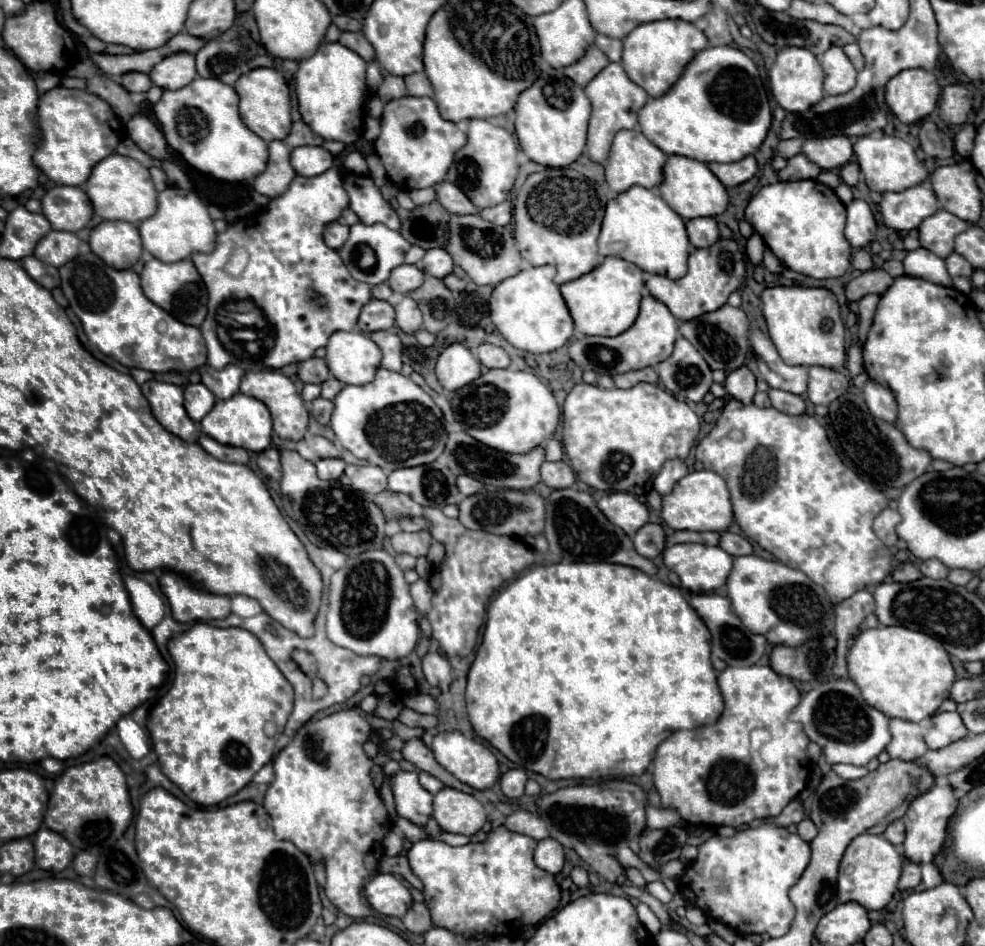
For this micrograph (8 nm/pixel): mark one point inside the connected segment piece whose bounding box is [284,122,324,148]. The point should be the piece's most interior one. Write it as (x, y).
(301, 134)

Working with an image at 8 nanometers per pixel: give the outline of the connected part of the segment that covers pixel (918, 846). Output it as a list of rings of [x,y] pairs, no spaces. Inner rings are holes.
[[[936,784],[932,786],[930,792],[918,796],[906,816],[902,818],[906,824],[906,840],[904,840],[904,858],[910,858],[912,862],[918,864],[928,864],[936,858],[936,854],[940,852],[944,840],[946,840],[946,828],[948,828],[948,820],[952,818],[954,810],[958,806],[958,800],[954,798],[954,792],[950,786],[946,784]]]

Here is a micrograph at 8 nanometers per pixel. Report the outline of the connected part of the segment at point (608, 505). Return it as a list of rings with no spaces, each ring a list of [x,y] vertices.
[[[612,492],[598,500],[608,522],[622,528],[630,538],[648,522],[648,510],[628,492]]]

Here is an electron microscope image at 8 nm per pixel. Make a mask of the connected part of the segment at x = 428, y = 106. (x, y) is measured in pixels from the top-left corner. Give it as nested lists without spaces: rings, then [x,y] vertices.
[[[404,96],[384,106],[380,120],[380,136],[374,142],[376,154],[380,156],[388,180],[404,190],[432,188],[446,180],[446,170],[454,160],[454,154],[466,144],[466,134],[454,124],[440,116],[432,98]]]

